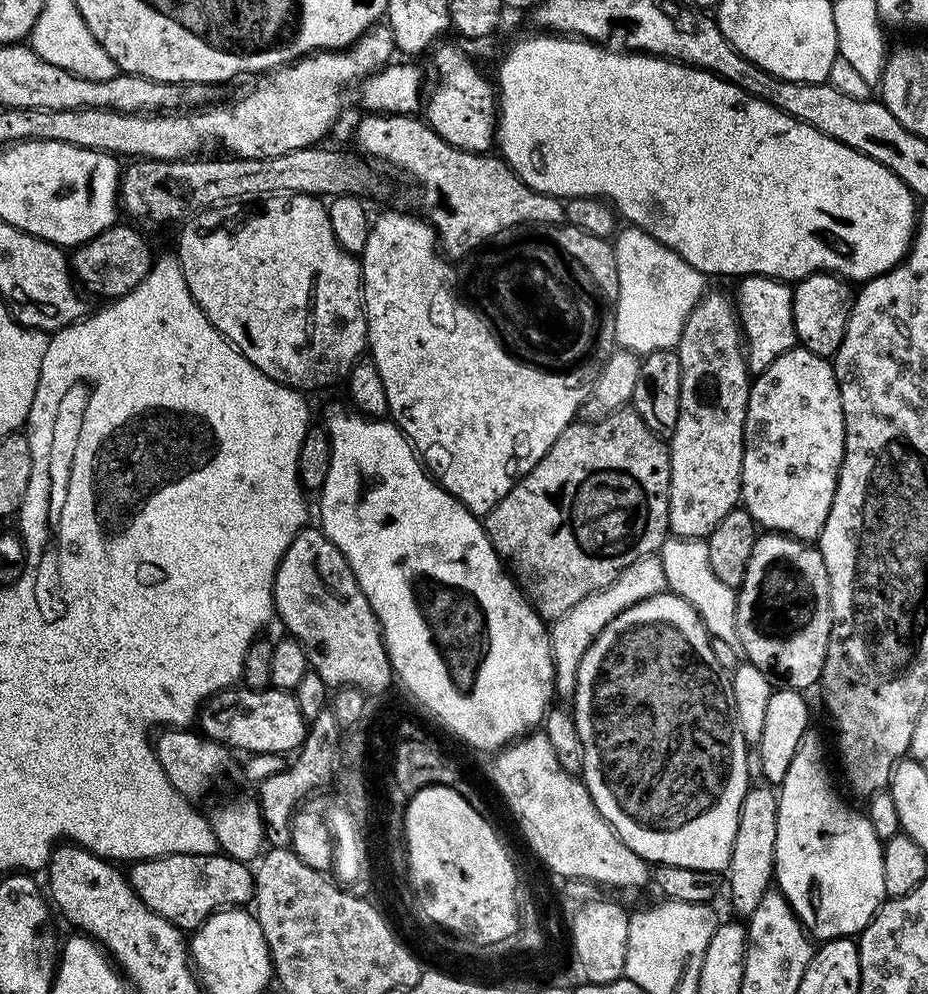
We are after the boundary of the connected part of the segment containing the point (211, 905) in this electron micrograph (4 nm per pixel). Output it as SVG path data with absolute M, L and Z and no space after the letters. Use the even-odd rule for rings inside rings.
M170 854L138 860L127 869L128 884L146 902L154 914L166 918L174 927L191 934L204 925L208 917L221 908L239 908L247 905L256 894L256 877L245 861L232 856L213 854Z

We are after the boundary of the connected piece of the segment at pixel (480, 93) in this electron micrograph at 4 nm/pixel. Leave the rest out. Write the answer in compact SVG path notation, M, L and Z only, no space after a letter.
M440 42L431 49L432 68L440 75L440 81L426 96L426 123L450 146L467 152L488 154L497 143L498 92L493 81L476 69L476 64L456 44Z

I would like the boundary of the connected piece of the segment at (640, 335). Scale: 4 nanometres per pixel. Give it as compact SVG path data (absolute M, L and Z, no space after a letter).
M622 228L614 236L618 262L618 298L614 301L617 345L637 354L675 349L690 310L705 295L705 273L642 229Z

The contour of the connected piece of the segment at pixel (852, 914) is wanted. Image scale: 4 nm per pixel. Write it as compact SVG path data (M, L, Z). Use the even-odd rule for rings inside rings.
M809 730L802 738L798 746L798 754L794 754L794 762L790 762L790 770L786 770L786 778L778 785L778 838L774 846L774 858L776 859L776 870L774 873L775 887L786 898L786 902L791 906L792 912L800 919L804 926L804 931L813 941L823 942L838 939L839 936L849 938L859 937L864 931L864 927L874 918L874 914L884 903L886 897L886 881L882 878L882 854L884 853L882 841L878 834L874 834L874 826L863 811L855 812L838 793L832 789L832 776L828 773L828 764L824 761L824 744L820 741L820 736L816 730Z

